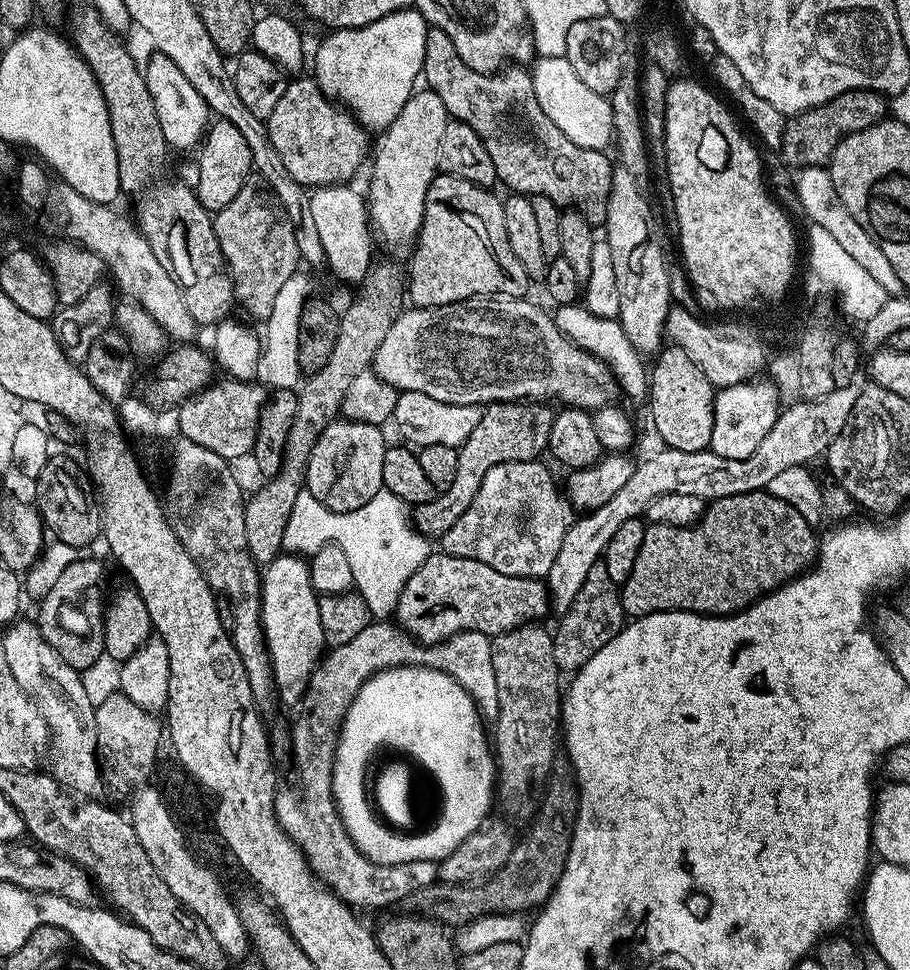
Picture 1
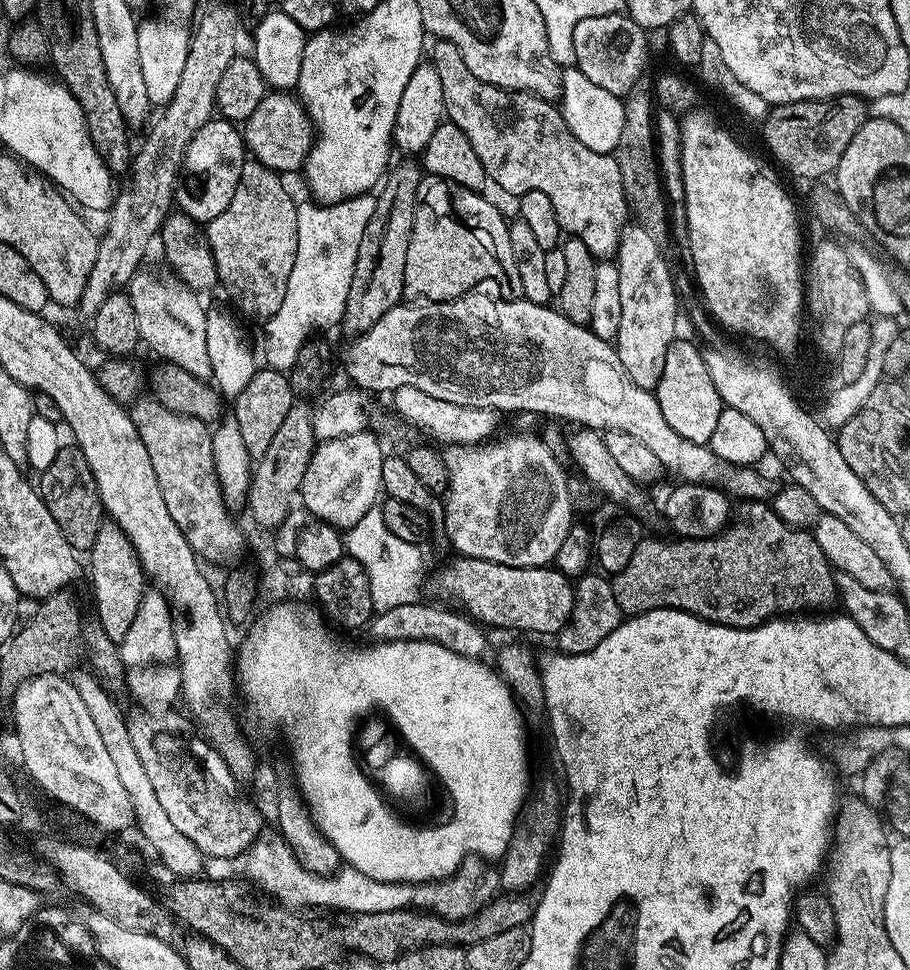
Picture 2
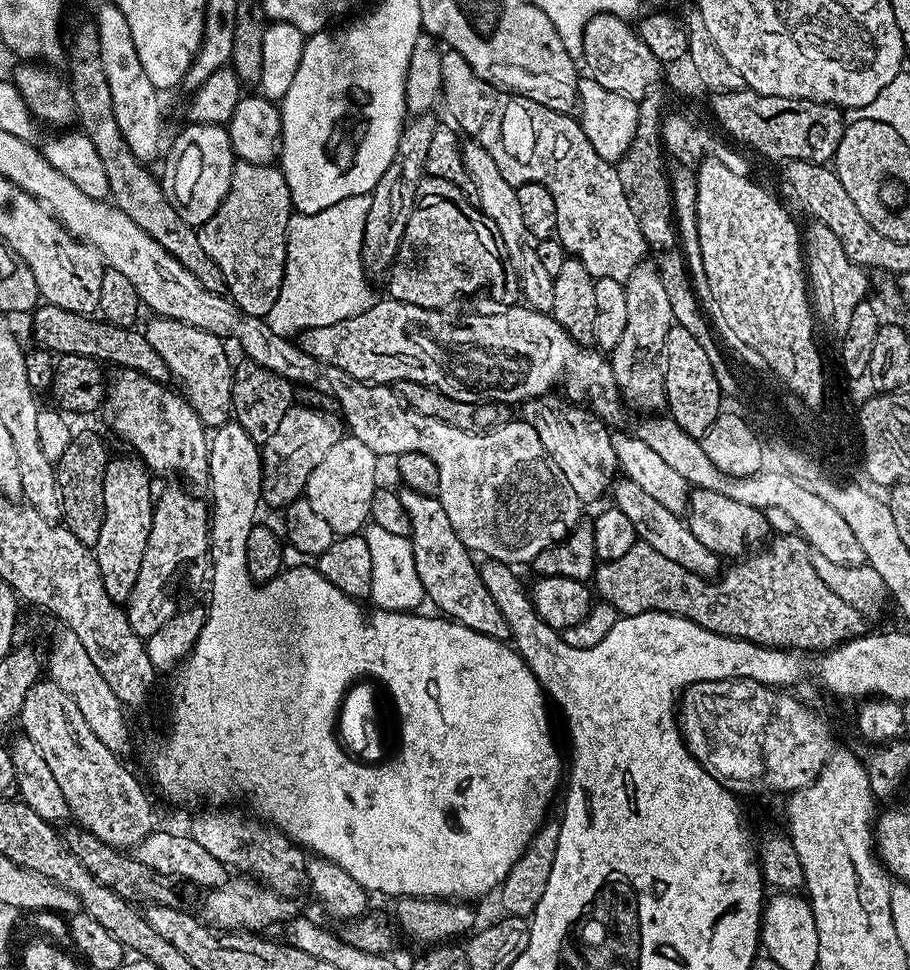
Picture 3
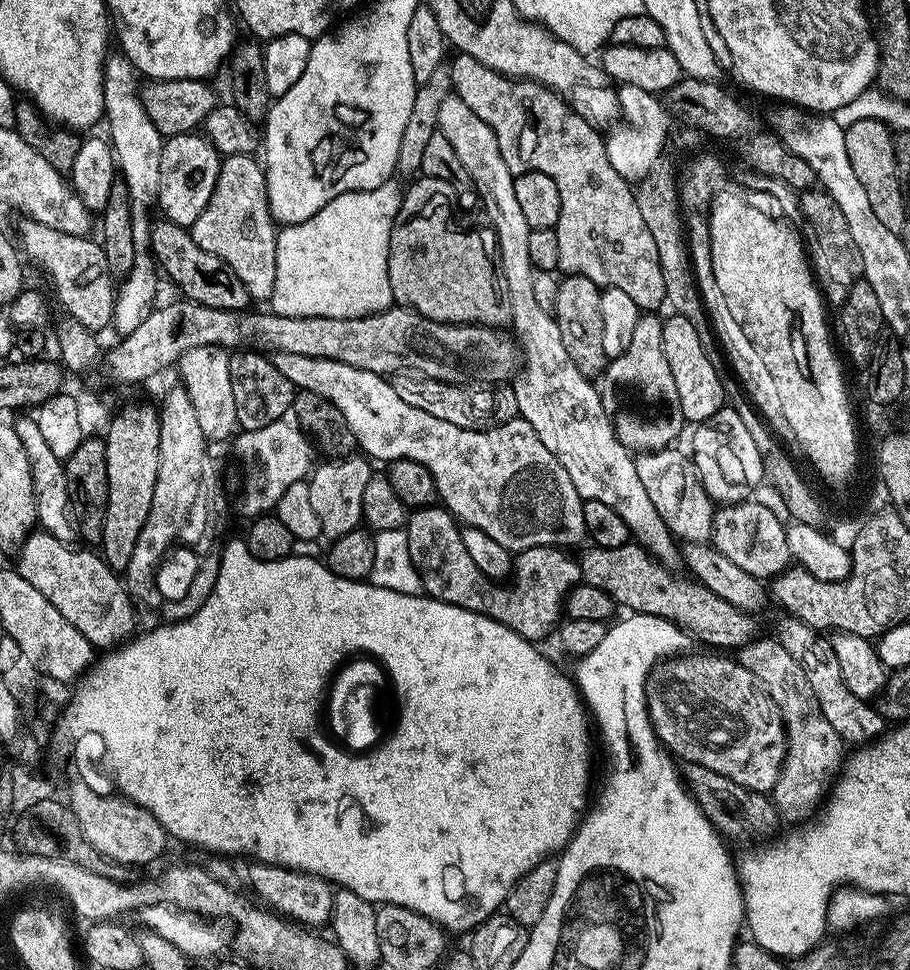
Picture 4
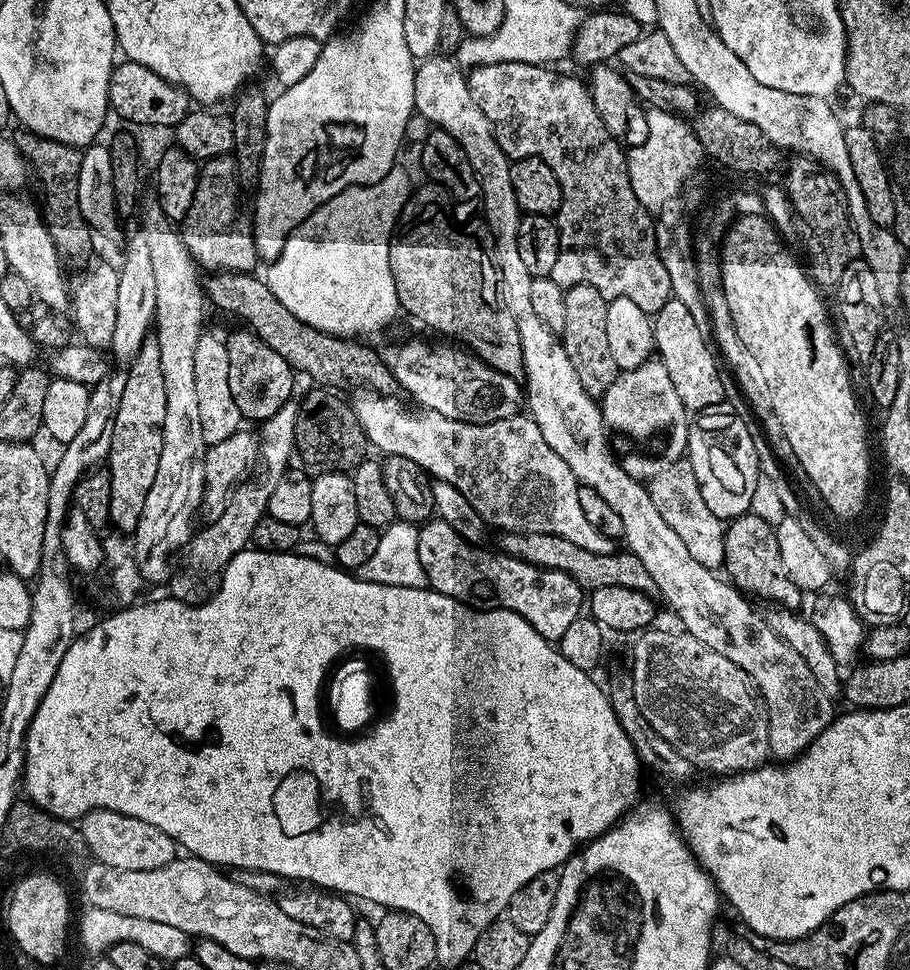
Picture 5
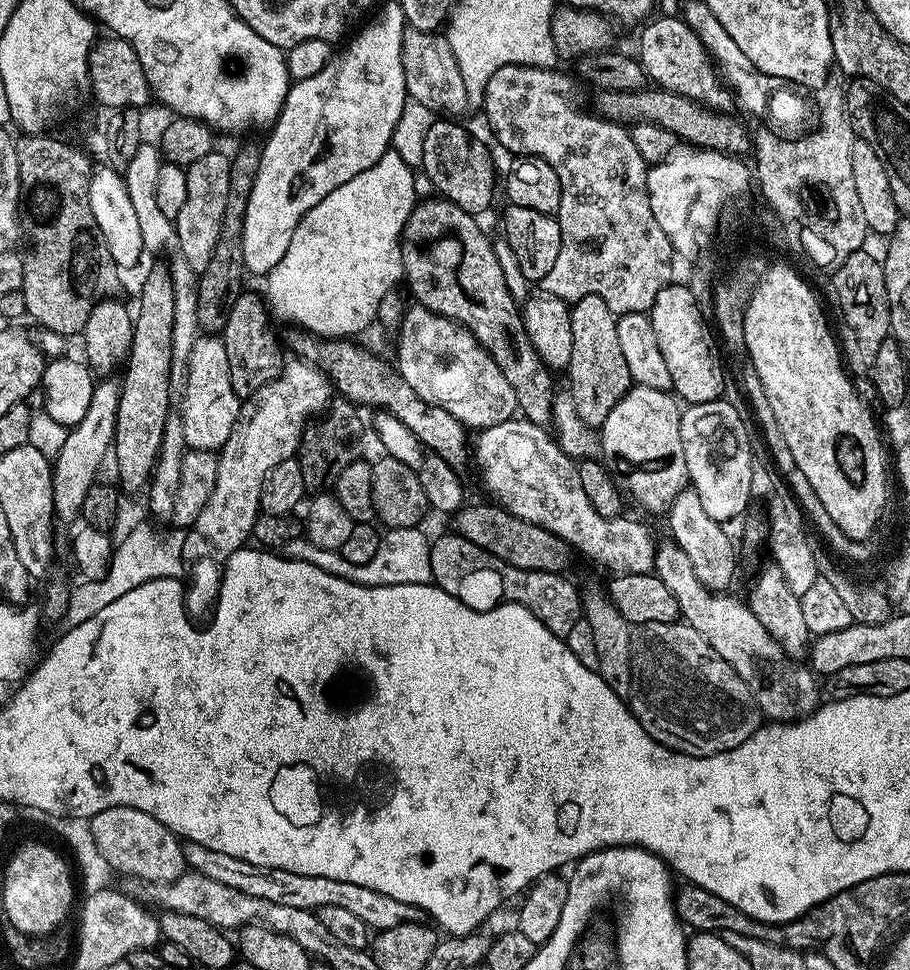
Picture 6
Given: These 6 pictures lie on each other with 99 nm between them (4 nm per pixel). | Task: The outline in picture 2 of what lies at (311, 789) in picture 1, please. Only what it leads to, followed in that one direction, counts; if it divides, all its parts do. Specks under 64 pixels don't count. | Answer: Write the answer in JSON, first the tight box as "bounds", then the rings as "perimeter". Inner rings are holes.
{"bounds":[242,602,488,914],"perimeter":[[[417,602],[406,606],[394,606],[394,610],[376,612],[370,621],[370,629],[380,642],[390,640],[433,640],[463,656],[483,657],[488,648],[488,640],[484,637],[485,629],[471,616],[448,606],[435,608],[432,604]],[[261,835],[259,840],[248,847],[242,863],[248,871],[247,879],[257,889],[264,888],[260,889],[263,895],[271,898],[275,903],[293,910],[320,908],[316,910],[331,910],[336,914],[345,912],[376,914],[409,907],[411,884],[379,881],[378,878],[370,878],[369,875],[362,874],[362,870],[354,870],[347,866],[342,866],[331,874],[311,872],[302,864],[282,835],[268,835]]]}

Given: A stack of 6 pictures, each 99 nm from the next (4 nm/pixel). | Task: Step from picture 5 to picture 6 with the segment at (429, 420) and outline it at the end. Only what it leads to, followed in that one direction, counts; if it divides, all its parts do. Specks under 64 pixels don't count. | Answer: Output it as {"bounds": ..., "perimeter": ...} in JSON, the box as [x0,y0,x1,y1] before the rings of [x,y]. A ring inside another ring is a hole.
{"bounds":[474,418,657,574],"perimeter":[[[513,418],[490,426],[479,433],[474,440],[474,464],[480,467],[480,480],[489,492],[491,499],[499,507],[510,514],[522,518],[526,522],[534,522],[534,526],[542,526],[562,538],[573,550],[589,556],[596,564],[601,564],[608,574],[642,574],[652,572],[656,567],[657,541],[652,541],[648,528],[636,520],[628,520],[627,515],[614,518],[602,518],[594,506],[590,506],[590,498],[586,498],[586,490],[582,490],[582,482],[578,479],[578,464],[567,456],[550,435],[547,427],[535,424],[523,418]]]}

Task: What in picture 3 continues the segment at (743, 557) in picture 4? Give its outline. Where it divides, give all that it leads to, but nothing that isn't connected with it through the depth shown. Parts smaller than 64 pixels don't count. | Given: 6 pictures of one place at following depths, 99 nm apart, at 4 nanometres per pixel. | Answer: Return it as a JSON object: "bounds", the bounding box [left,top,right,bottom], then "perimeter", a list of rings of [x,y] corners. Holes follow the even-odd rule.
{"bounds":[686,488,770,558],"perimeter":[[[692,488],[689,491],[686,523],[694,538],[698,538],[706,550],[721,558],[743,558],[759,549],[770,536],[765,509],[746,506],[734,498],[726,498],[726,494],[705,488]]]}

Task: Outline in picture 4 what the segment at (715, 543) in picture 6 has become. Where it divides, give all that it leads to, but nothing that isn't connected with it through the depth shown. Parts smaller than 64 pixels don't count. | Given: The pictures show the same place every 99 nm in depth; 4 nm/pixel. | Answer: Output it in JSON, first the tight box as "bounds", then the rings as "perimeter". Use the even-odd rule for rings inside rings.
{"bounds":[635,446,714,544],"perimeter":[[[676,446],[657,448],[635,457],[638,482],[650,494],[654,510],[666,526],[684,544],[706,544],[712,539],[712,513],[714,501],[700,481],[700,470],[687,451],[679,452]]]}

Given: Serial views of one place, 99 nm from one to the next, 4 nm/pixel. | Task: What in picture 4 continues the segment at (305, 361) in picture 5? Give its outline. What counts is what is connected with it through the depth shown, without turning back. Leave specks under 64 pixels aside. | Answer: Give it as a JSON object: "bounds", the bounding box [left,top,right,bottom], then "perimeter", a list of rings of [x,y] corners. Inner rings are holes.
{"bounds":[150,218,253,312],"perimeter":[[[160,218],[153,223],[150,240],[150,252],[155,263],[162,269],[163,275],[165,272],[184,291],[181,292],[183,299],[207,308],[231,312],[247,309],[253,303],[252,295],[244,285],[244,276],[237,269],[230,267],[222,258],[210,254],[210,250],[202,250],[202,246],[194,242],[189,229]]]}

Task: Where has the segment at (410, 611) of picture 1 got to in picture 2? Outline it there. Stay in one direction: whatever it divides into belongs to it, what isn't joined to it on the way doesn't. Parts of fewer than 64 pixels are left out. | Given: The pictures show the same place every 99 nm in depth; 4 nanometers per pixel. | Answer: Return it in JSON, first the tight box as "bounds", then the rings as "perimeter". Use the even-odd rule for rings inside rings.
{"bounds":[426,554,576,637],"perimeter":[[[459,554],[453,555],[453,557],[449,564],[442,565],[433,576],[431,573],[426,584],[427,591],[430,590],[434,595],[441,596],[444,599],[441,601],[463,610],[473,620],[484,626],[493,624],[496,628],[517,628],[520,632],[537,632],[540,636],[552,637],[560,633],[562,626],[566,626],[566,622],[570,618],[570,610],[574,610],[576,589],[573,581],[554,566],[519,568]]]}

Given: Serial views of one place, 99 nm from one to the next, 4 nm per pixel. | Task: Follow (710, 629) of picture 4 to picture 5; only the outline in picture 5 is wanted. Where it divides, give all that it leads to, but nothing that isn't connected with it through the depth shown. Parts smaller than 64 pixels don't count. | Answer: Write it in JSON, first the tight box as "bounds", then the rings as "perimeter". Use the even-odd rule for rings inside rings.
{"bounds":[500,532,656,593],"perimeter":[[[505,532],[500,538],[500,544],[504,547],[501,548],[503,555],[513,556],[539,568],[557,568],[562,570],[566,574],[570,574],[570,578],[574,578],[574,582],[578,582],[580,587],[585,590],[591,590],[598,586],[630,586],[630,590],[651,593],[656,587],[654,578],[650,578],[650,573],[646,570],[646,566],[642,566],[642,562],[638,562],[638,558],[634,553],[627,550],[621,550],[621,552],[620,550],[613,550],[610,554],[594,554],[594,550],[584,550],[582,546],[576,546],[574,542],[566,542],[566,538],[558,538],[558,534]]]}

